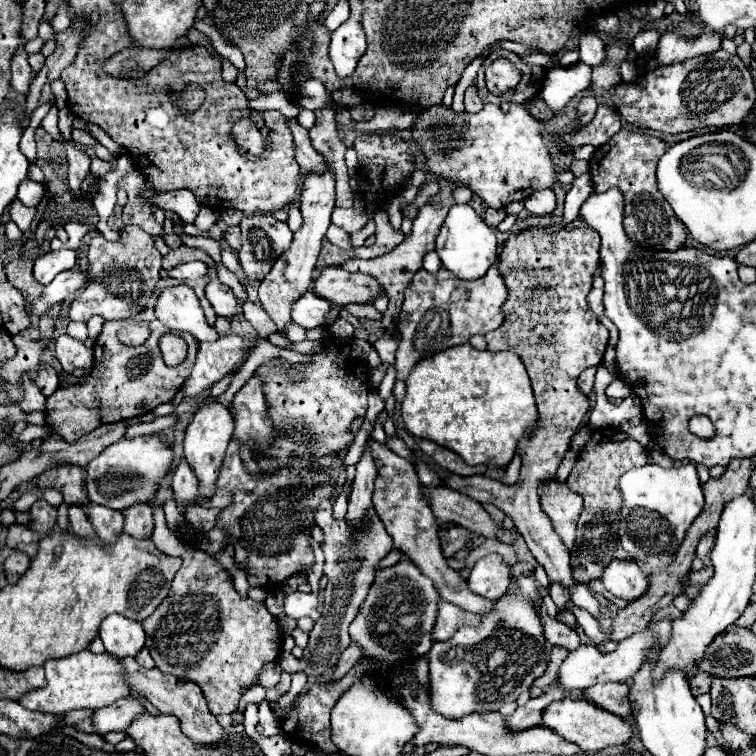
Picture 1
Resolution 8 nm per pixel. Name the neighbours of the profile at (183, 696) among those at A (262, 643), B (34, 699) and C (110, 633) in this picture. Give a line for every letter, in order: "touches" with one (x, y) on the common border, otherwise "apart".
A: touches (193, 682)
B: touches (125, 676)
C: touches (127, 656)

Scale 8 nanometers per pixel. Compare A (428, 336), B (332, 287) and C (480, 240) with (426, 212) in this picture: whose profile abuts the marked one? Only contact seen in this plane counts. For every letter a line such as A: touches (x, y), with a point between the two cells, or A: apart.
A: touches (403, 295)
B: touches (364, 273)
C: touches (441, 225)

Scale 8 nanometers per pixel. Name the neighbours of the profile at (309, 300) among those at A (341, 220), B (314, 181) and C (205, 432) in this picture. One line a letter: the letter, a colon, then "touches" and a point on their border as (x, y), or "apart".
A: apart
B: touches (295, 300)
C: apart

